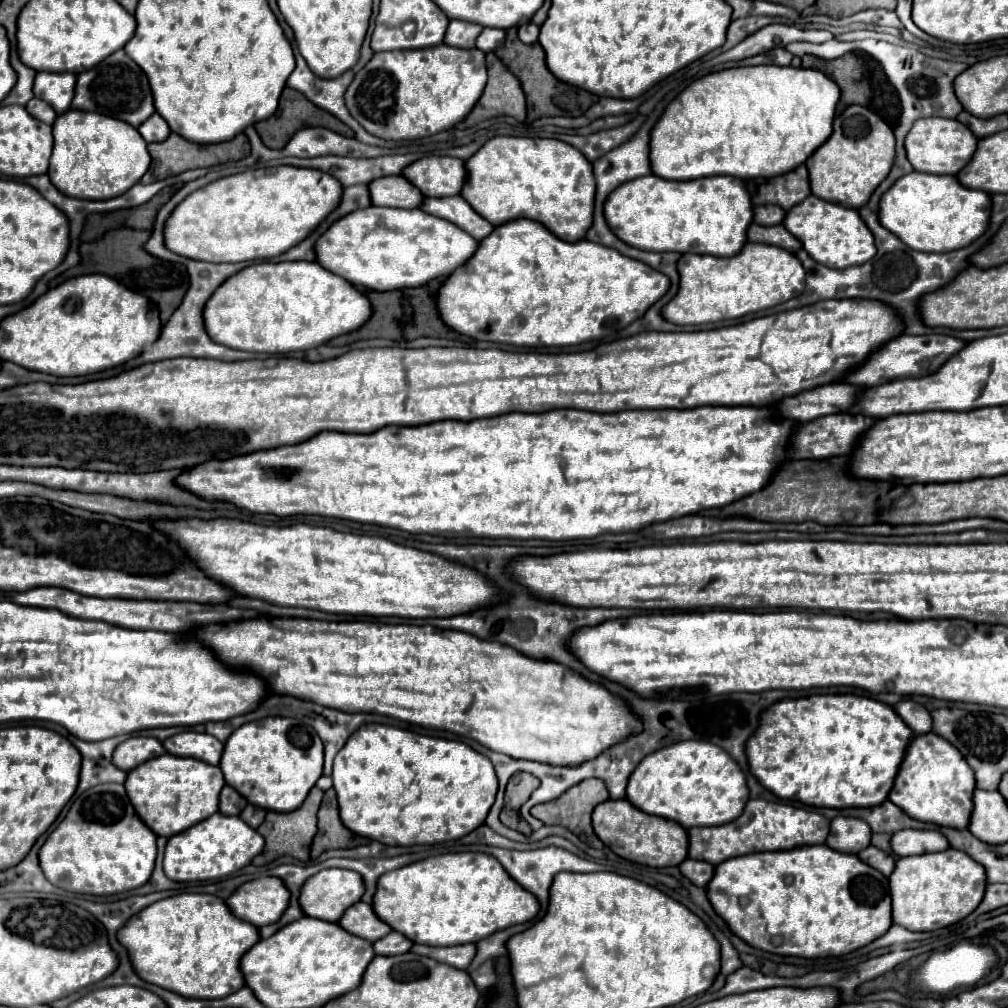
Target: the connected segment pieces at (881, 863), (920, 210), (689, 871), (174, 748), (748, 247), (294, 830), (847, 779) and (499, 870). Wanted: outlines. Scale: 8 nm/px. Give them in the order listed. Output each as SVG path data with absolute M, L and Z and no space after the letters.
M867 847L867 849L863 849L859 855L857 855L863 863L867 863L867 865L871 865L871 867L875 867L877 871L881 871L883 875L891 875L893 873L893 867L895 867L895 861L893 861L893 857L891 855L887 855L887 853L883 853L881 849L877 849L877 847Z
M911 171L899 177L879 201L879 223L907 247L927 253L945 253L967 247L989 225L991 201L985 191L963 187L953 175L929 175Z
M685 859L679 865L679 871L683 877L687 877L697 887L705 887L713 877L713 865L705 861L695 861L695 859Z
M195 731L177 733L169 739L165 739L163 747L171 755L195 757L195 759L201 759L201 761L211 763L211 765L217 765L221 755L223 755L223 743L221 741L217 741L209 733L195 733Z
M745 243L733 257L711 257L697 253L683 253L677 261L679 291L661 309L663 319L677 325L701 325L723 319L739 319L779 303L785 303L803 293L805 269L789 251L765 245Z
M313 787L299 809L295 809L291 813L267 813L265 821L257 829L265 837L265 849L263 849L263 853L259 853L253 859L253 865L257 865L257 867L267 865L281 855L291 855L299 861L309 861L309 847L311 847L311 841L317 833L317 811L319 811L321 799L323 799L323 791Z
M811 695L783 699L761 715L761 725L747 741L751 773L763 787L781 799L795 799L811 807L877 807L881 805L899 773L901 761L915 733L903 723L891 705L863 695Z
M485 853L437 855L385 873L377 881L377 891L373 895L371 907L375 915L379 915L379 919L383 919L393 931L399 931L409 941L423 945L477 943L495 931L517 923L527 923L539 913L539 901L529 891L513 883L501 863Z

